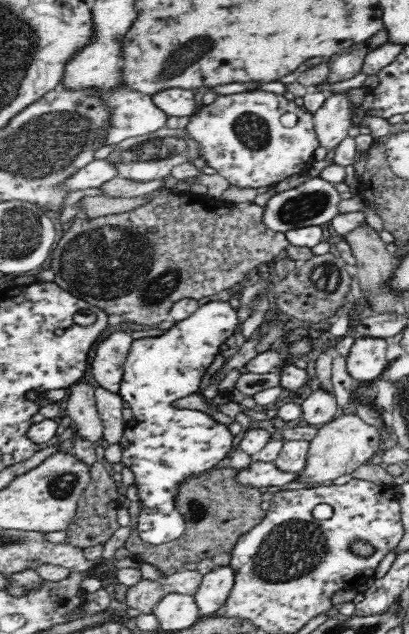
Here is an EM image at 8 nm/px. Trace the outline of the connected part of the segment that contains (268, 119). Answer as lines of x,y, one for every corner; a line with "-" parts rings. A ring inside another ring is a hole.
265,90
246,91
245,93
237,93
235,95
217,96
214,102
209,105
202,104
197,107
195,111
189,116
189,122
184,130
187,132
188,137
198,145
198,155
205,160
206,165
215,169
220,173
230,185
238,185
239,187
257,189
258,187
274,187
279,181
291,177
291,175
307,174
310,169
311,163
314,160
314,151
318,147
316,140
313,116
309,113
304,106
299,107
294,101
287,100
283,94
273,93

